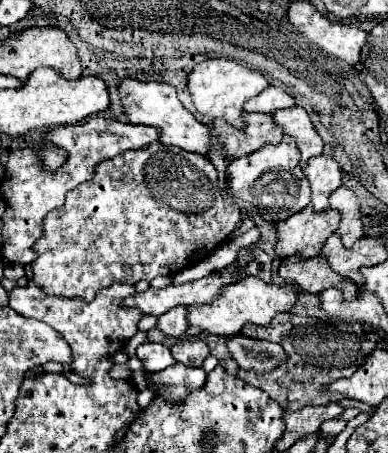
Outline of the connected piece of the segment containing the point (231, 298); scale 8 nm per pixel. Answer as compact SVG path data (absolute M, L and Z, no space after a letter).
M245 277L243 281L239 281L231 287L225 287L223 293L217 299L213 299L211 303L187 307L189 323L201 325L203 331L209 331L215 335L237 335L243 329L243 325L247 325L247 323L269 325L277 313L285 313L297 303L297 295L299 295L299 291L293 285L281 287L275 283L265 283L259 277Z

